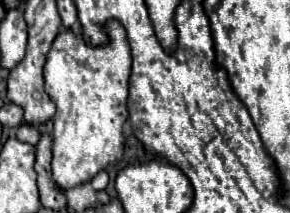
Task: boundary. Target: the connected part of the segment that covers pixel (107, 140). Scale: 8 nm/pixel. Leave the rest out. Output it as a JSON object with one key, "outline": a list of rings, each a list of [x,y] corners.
{"outline":[[[109,19],[105,23],[107,43],[89,45],[79,29],[61,29],[55,37],[53,47],[47,55],[45,63],[45,91],[51,101],[57,105],[57,113],[53,117],[53,181],[59,189],[69,189],[91,181],[101,169],[113,165],[123,157],[123,123],[127,119],[127,97],[129,97],[129,75],[131,75],[131,49],[125,37],[125,29],[119,21]]]}

